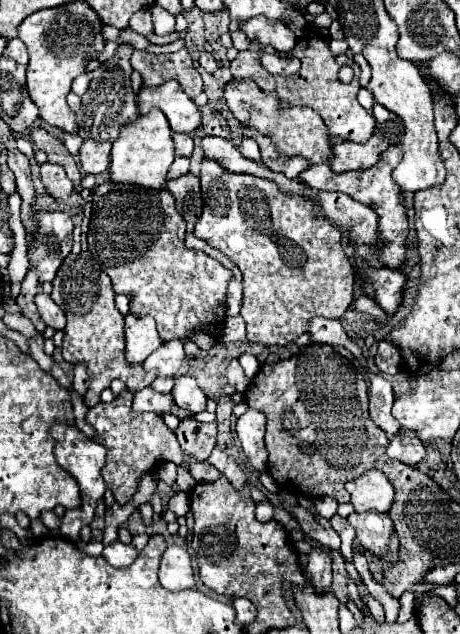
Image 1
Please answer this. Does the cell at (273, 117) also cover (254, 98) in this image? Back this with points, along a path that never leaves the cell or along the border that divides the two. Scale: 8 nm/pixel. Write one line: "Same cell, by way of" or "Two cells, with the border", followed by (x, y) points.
Same cell, by way of (265, 106)

